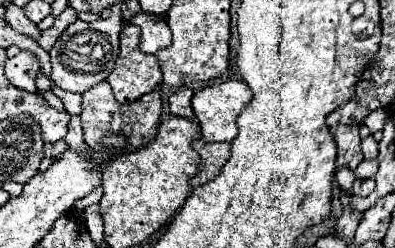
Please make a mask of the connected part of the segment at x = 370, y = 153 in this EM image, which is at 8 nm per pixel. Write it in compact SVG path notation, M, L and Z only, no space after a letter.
M366 137L362 139L362 151L364 151L364 157L366 159L376 159L378 157L378 143L374 141L374 137Z

